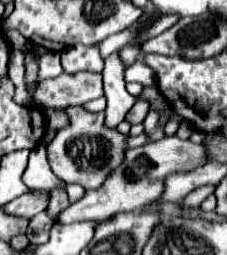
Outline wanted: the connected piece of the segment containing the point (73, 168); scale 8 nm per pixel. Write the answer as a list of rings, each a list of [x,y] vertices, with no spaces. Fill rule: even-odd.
[[[82,106],[66,108],[70,116],[70,126],[60,130],[54,140],[48,144],[48,162],[52,172],[66,184],[82,184],[84,188],[100,188],[106,176],[122,162],[126,150],[126,136],[122,136],[116,128],[104,126],[104,112],[90,114]]]

